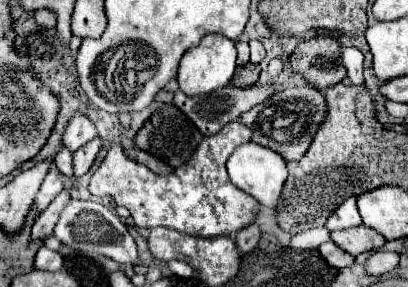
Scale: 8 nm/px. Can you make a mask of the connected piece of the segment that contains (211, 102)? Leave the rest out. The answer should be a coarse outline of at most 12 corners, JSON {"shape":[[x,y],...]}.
{"shape":[[233,85],[207,97],[175,91],[173,105],[203,135],[263,103],[271,87]]}

